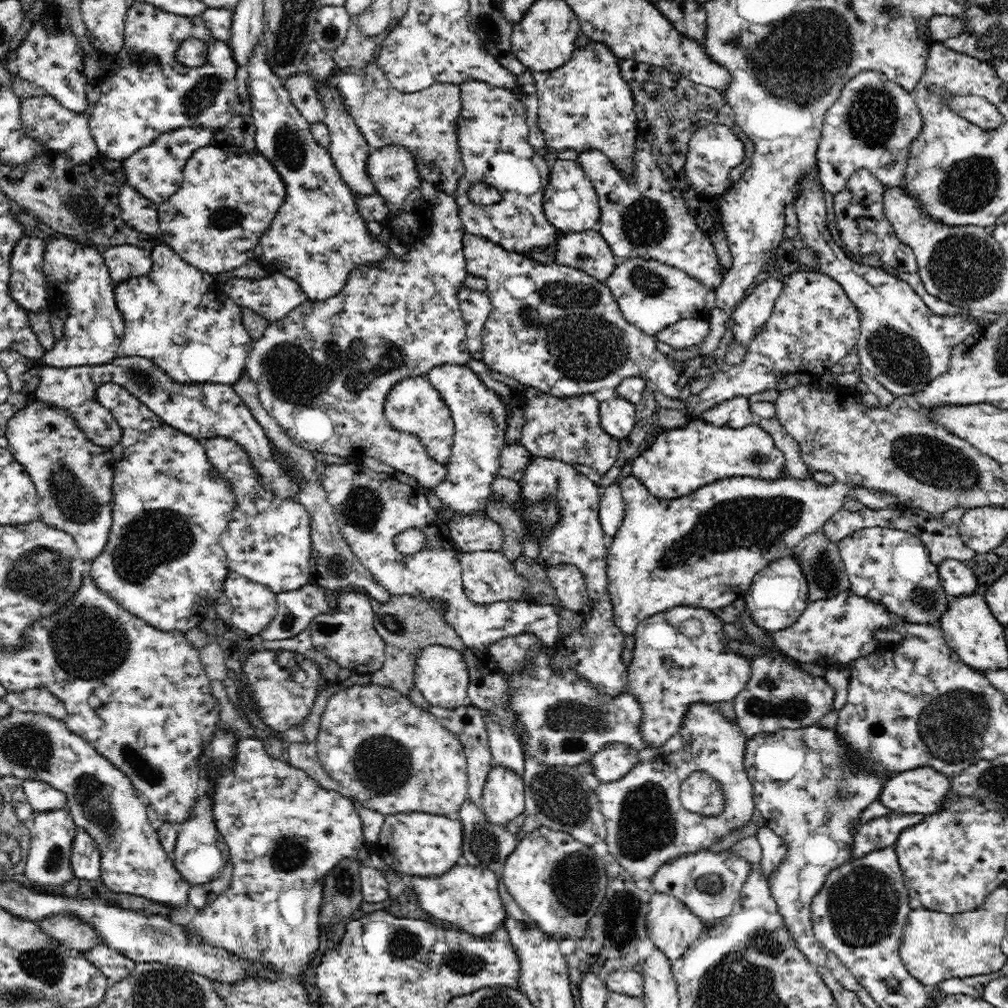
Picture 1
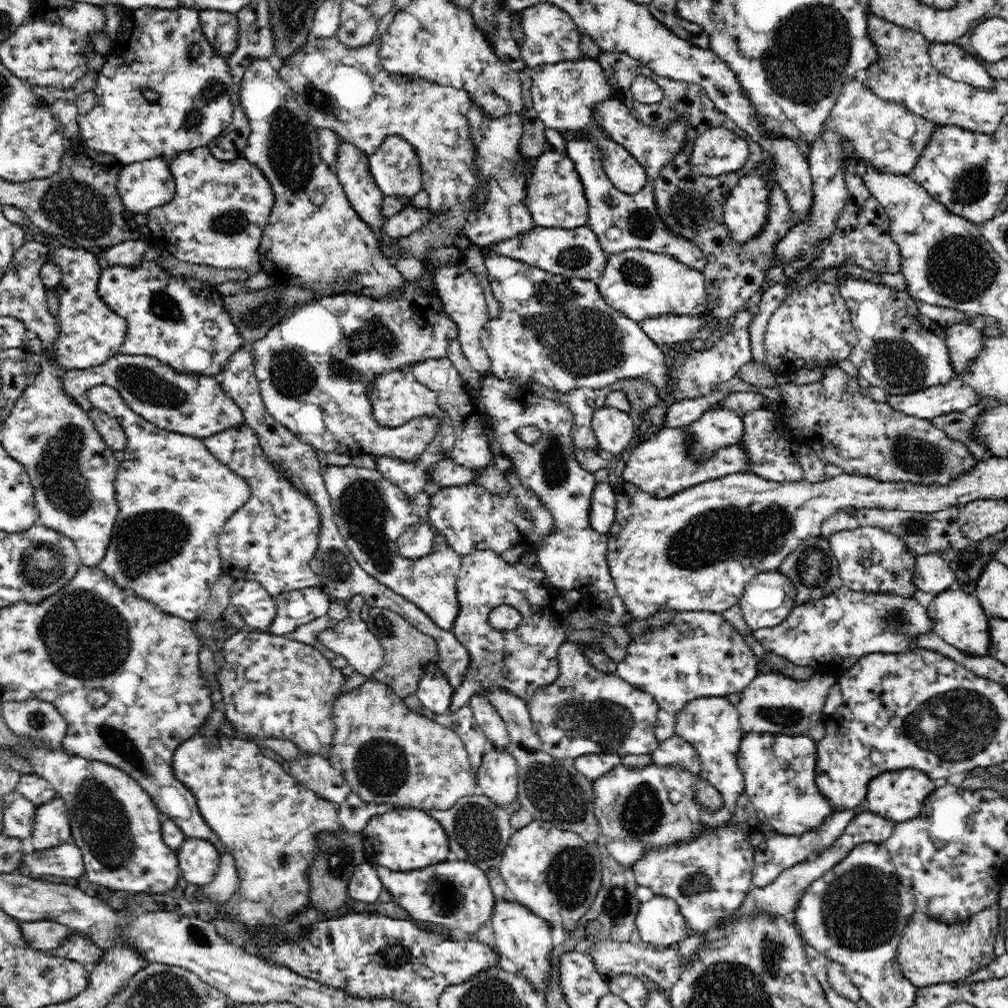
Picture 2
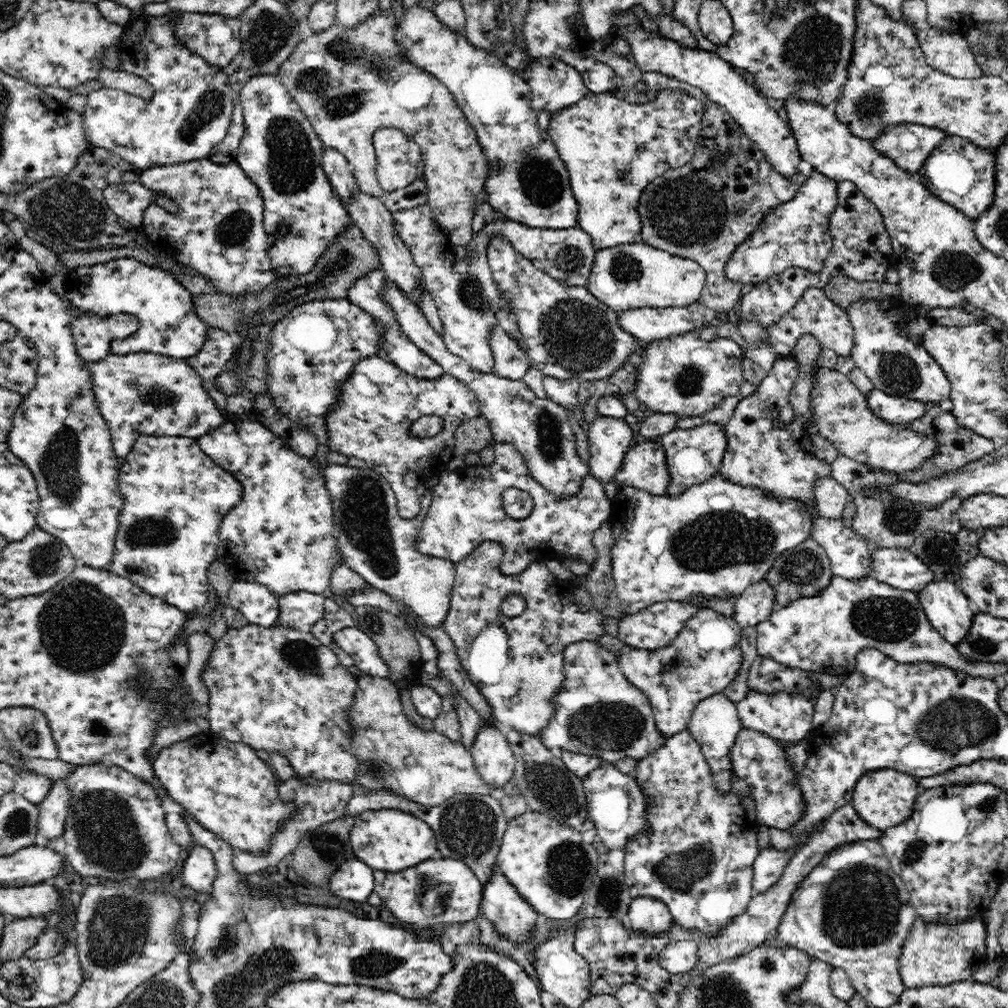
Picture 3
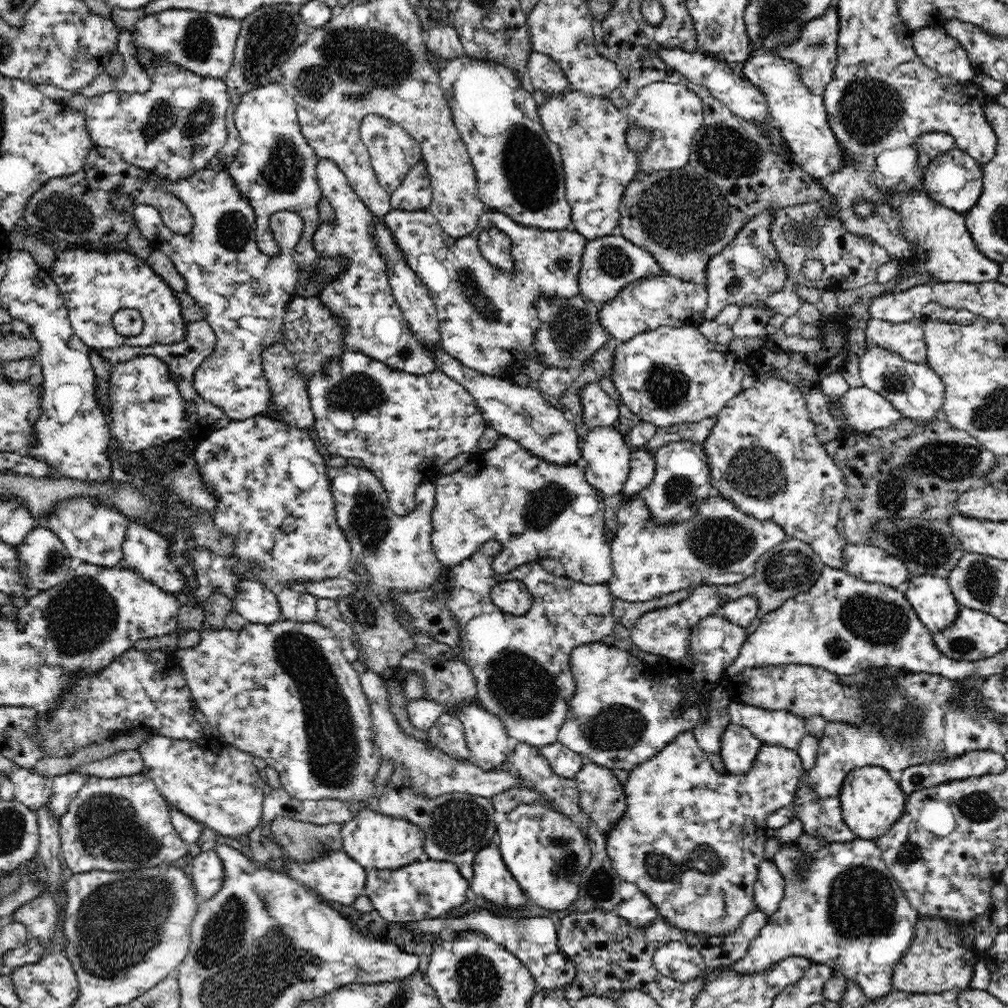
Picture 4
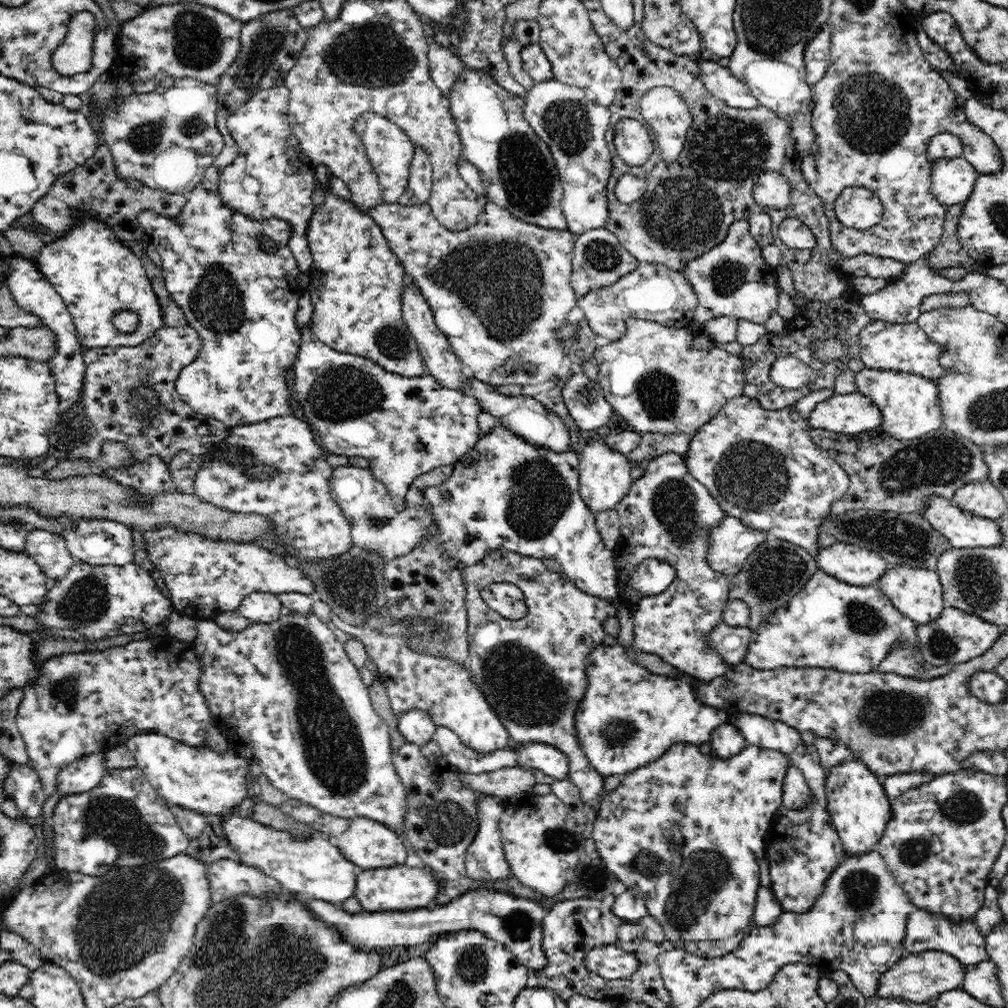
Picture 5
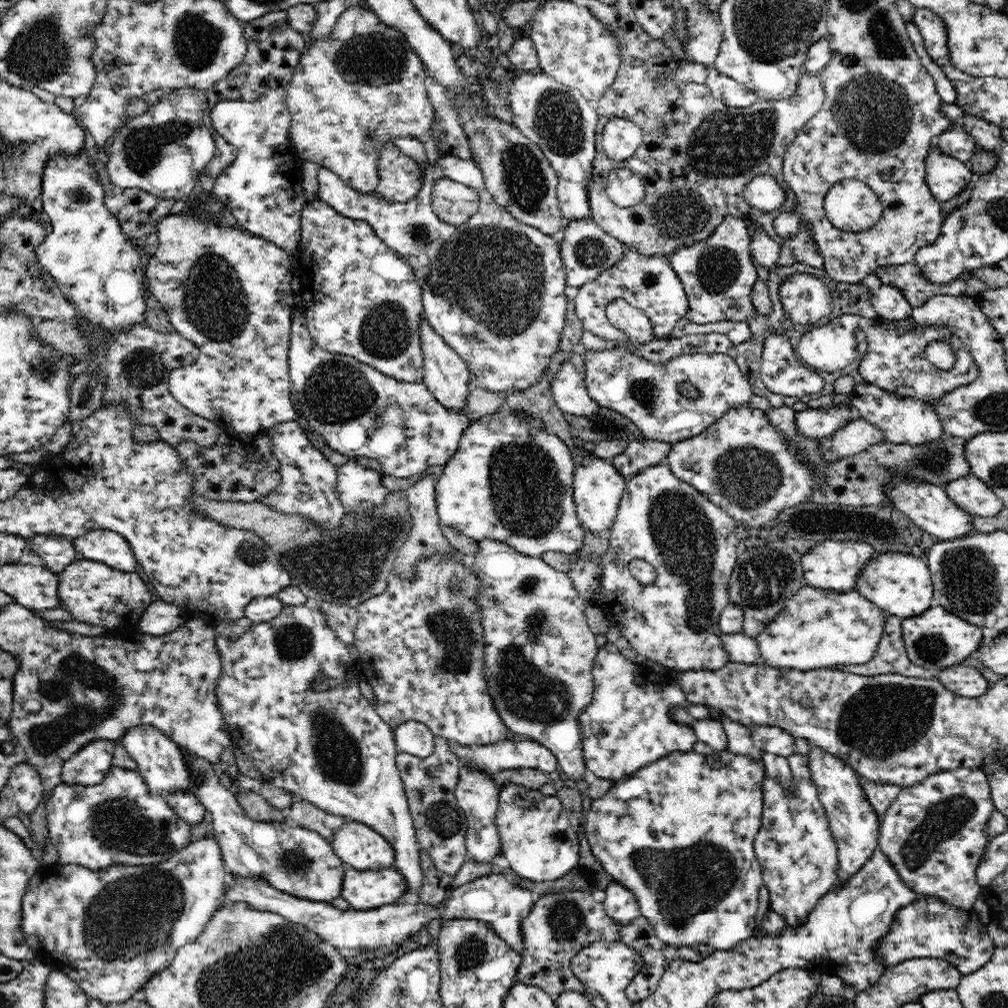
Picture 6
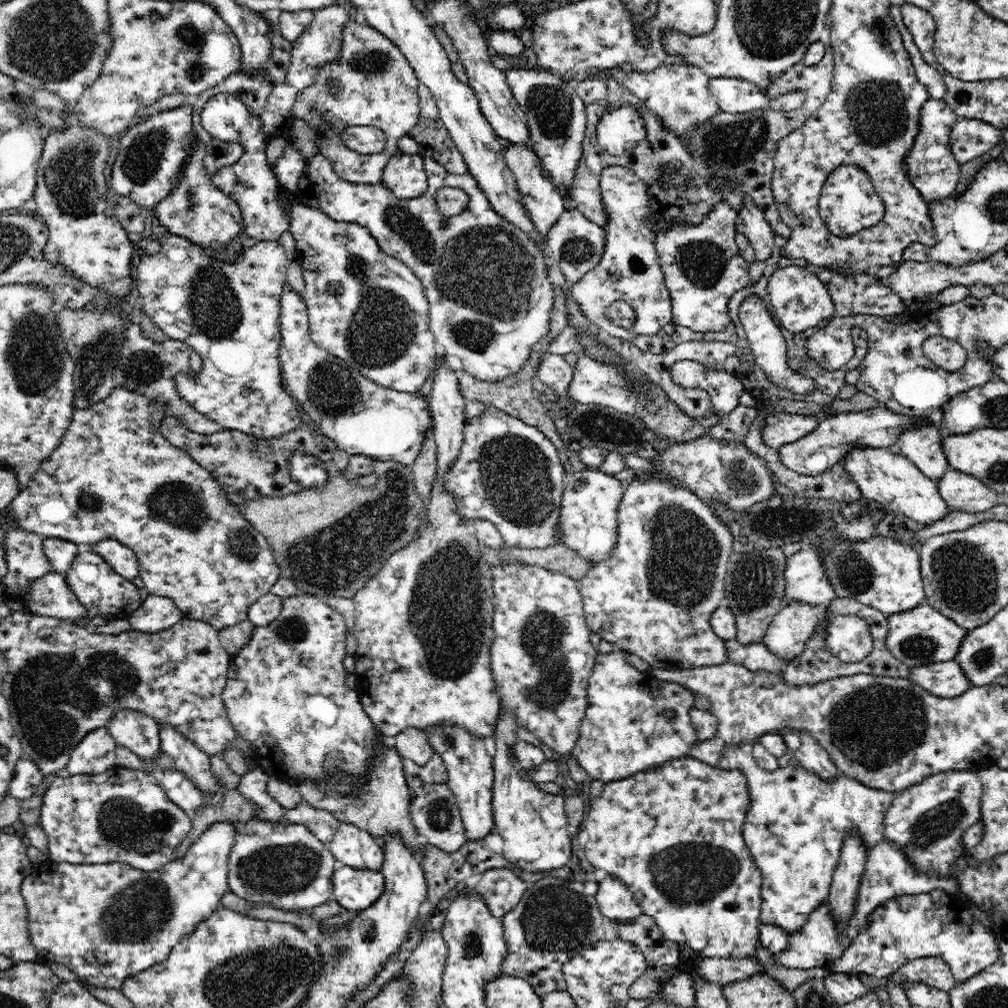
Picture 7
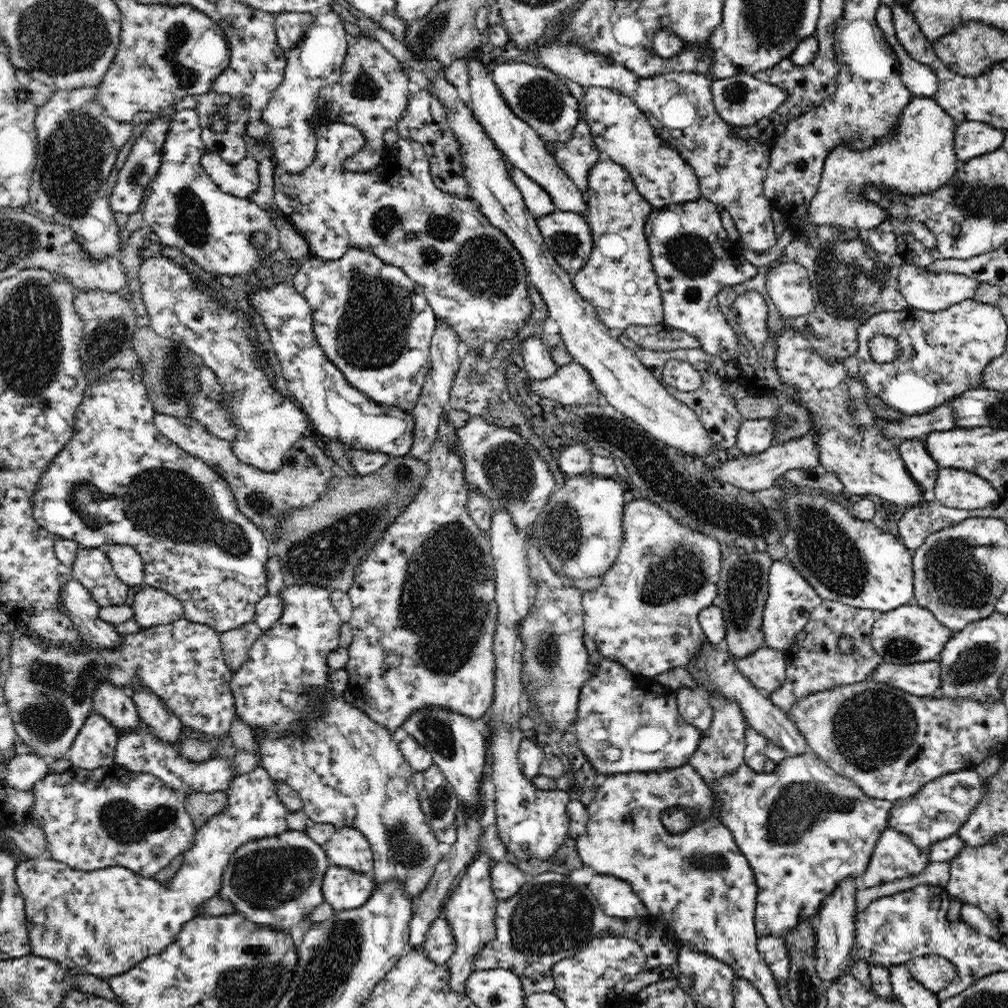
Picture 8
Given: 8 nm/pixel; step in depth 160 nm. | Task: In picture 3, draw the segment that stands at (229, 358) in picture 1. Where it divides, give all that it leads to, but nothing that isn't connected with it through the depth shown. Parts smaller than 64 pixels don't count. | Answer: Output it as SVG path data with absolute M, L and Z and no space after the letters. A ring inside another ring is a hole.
M133 257L70 269L63 276L62 287L61 299L78 311L94 312L104 318L119 314L138 317L138 330L128 338L112 342L110 355L152 353L188 361L201 352L209 336L211 327L198 316L194 295L166 270L143 264Z

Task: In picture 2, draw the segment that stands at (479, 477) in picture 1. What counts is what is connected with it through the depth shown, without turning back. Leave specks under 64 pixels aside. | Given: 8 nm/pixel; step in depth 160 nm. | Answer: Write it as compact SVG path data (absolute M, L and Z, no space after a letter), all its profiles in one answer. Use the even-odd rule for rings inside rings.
M429 358L422 362L417 362L411 372L414 377L423 386L438 393L440 408L450 415L452 426L454 427L455 442L450 453L450 459L457 465L466 467L475 472L476 476L481 476L481 472L490 463L495 463L498 456L493 454L489 447L489 440L485 433L485 428L490 426L490 418L486 414L486 410L479 402L477 391L469 388L466 382L462 381L456 368L446 358Z

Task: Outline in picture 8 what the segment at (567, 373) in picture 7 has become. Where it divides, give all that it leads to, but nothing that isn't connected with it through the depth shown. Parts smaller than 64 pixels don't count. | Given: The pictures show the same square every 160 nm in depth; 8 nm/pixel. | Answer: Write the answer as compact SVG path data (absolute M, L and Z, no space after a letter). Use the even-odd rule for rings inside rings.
M538 336L526 337L519 346L519 354L526 366L526 373L534 380L550 379L560 368L554 363L550 353Z

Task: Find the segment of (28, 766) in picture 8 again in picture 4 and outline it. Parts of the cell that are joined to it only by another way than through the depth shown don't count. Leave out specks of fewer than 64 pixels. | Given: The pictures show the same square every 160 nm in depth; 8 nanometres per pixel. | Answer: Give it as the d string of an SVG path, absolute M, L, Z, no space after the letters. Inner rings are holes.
M14 767L9 778L12 781L14 798L30 810L37 811L50 798L50 779L42 777L33 768Z

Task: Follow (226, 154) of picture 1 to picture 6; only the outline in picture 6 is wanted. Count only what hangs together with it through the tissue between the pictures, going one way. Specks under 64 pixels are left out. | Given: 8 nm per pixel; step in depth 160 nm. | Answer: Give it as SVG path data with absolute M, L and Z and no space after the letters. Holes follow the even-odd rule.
M178 214L178 216L166 215L160 222L155 224L154 232L158 235L160 246L156 254L149 257L146 266L146 283L148 282L149 292L156 298L160 307L164 309L169 323L186 340L193 342L199 350L198 358L189 366L182 366L174 370L169 375L169 391L182 406L190 409L198 417L202 417L214 422L218 426L237 433L254 434L265 432L268 428L276 426L280 422L297 420L299 413L290 400L290 374L289 374L289 344L291 322L293 320L294 308L296 307L296 293L292 290L290 281L293 278L293 265L290 263L291 257L282 247L276 246L270 239L264 239L260 235L254 235L246 229L230 230L224 226L208 224L208 222L198 222L188 214Z

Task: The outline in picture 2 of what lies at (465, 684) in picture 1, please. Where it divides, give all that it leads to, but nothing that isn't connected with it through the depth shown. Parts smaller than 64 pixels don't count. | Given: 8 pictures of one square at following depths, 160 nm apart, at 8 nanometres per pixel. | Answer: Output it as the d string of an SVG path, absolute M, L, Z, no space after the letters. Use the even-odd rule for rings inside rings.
M430 663L414 693L428 710L432 710L436 715L446 715L449 713L453 692L454 688L450 686L437 664Z

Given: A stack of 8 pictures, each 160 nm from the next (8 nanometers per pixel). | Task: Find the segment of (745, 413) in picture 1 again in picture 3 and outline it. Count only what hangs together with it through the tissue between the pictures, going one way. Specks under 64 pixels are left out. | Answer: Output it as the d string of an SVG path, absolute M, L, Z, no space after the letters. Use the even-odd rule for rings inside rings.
M704 422L702 426L684 430L674 428L668 434L658 437L658 442L664 447L666 462L672 474L672 485L666 489L666 495L682 494L686 488L705 482L718 474L727 445L727 436L723 426L724 424Z

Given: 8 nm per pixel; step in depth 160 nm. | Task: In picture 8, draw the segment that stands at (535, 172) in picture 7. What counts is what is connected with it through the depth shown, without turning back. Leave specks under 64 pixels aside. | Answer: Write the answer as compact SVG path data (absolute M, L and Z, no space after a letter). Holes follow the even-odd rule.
M515 166L511 171L513 183L521 190L527 209L536 217L545 217L557 211L552 197L532 178Z

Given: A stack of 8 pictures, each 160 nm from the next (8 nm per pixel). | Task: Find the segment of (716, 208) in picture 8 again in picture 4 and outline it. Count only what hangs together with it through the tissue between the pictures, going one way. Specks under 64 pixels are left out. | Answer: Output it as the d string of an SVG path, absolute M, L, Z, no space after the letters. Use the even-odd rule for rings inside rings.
M778 209L764 210L751 218L750 222L738 231L730 245L710 258L710 266L706 266L706 278L710 278L710 286L705 286L709 293L706 319L715 319L729 305L762 307L770 292L778 292L784 288L785 264L770 240L770 223Z

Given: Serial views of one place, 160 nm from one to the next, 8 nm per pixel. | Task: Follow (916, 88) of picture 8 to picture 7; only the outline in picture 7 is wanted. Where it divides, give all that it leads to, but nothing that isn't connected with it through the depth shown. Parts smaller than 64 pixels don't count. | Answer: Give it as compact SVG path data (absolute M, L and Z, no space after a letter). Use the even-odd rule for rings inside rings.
M903 32L902 41L906 50L909 51L910 60L913 62L914 72L917 79L926 87L930 99L940 100L946 94L946 85L940 72L924 62L919 48L914 43L914 37L908 32Z

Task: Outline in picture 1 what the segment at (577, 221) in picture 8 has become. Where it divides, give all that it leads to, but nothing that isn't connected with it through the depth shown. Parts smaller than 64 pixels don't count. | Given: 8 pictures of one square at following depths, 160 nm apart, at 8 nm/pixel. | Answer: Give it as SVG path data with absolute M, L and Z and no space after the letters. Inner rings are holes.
M640 257L619 260L604 284L616 297L623 318L651 337L682 319L708 321L716 306L714 290L696 282L682 270Z

